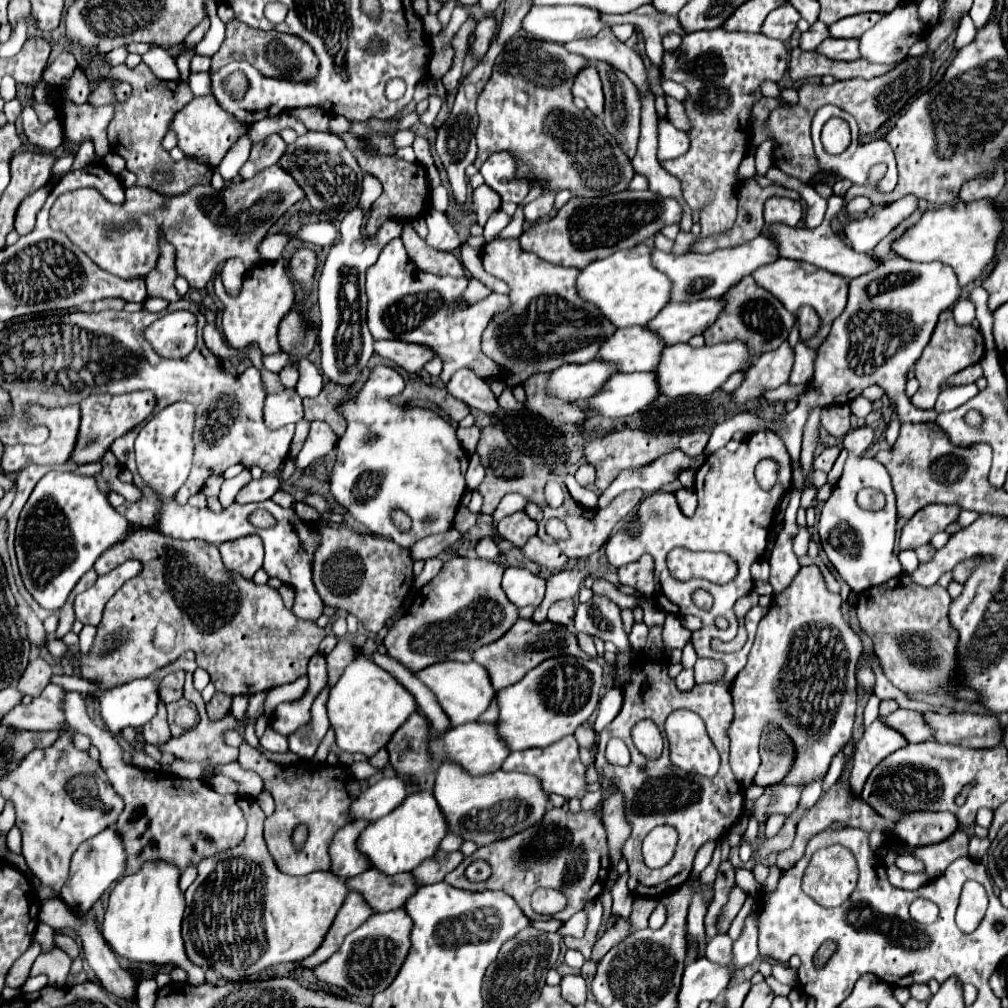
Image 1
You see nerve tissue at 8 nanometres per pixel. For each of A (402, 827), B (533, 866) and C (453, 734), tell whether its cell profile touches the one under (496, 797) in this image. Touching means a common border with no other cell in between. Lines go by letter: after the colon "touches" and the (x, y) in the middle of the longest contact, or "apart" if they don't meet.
A: touches (441, 811)
B: touches (515, 833)
C: touches (466, 771)

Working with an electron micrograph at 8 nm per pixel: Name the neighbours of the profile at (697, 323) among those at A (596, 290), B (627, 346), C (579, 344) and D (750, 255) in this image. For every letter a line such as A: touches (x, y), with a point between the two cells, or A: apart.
A: touches (655, 314)
B: touches (655, 334)
C: apart
D: touches (694, 301)

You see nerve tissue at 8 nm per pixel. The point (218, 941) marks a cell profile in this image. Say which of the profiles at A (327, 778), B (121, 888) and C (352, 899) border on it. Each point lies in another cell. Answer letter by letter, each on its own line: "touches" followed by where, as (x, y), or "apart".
A: touches (275, 862)
B: touches (182, 937)
C: touches (327, 930)

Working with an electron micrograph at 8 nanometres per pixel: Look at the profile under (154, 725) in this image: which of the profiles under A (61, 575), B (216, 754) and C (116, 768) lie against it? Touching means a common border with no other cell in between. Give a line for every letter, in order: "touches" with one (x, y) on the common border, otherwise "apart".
A: apart
B: touches (165, 741)
C: apart

